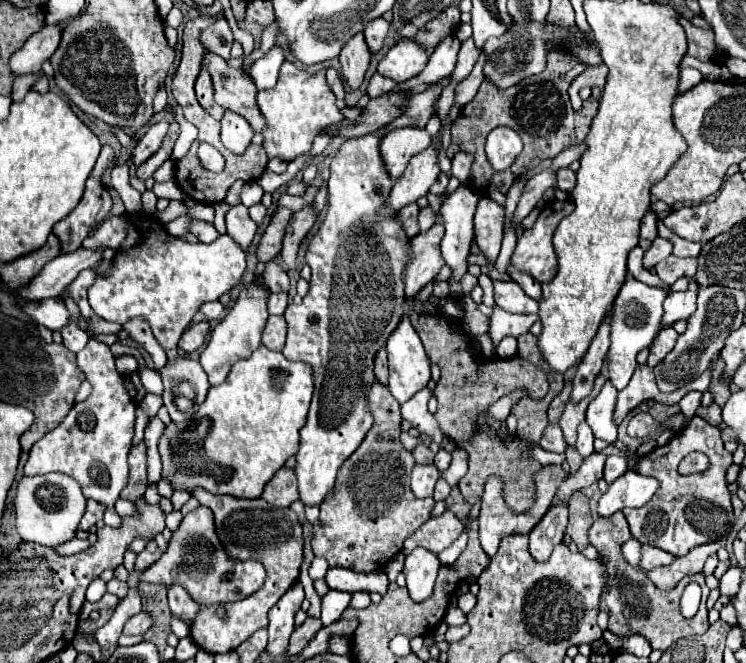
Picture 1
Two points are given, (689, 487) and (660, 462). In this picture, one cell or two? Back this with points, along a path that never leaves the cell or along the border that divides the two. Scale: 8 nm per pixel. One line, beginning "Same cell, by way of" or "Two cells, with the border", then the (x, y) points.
Same cell, by way of (673, 486), (660, 464)

